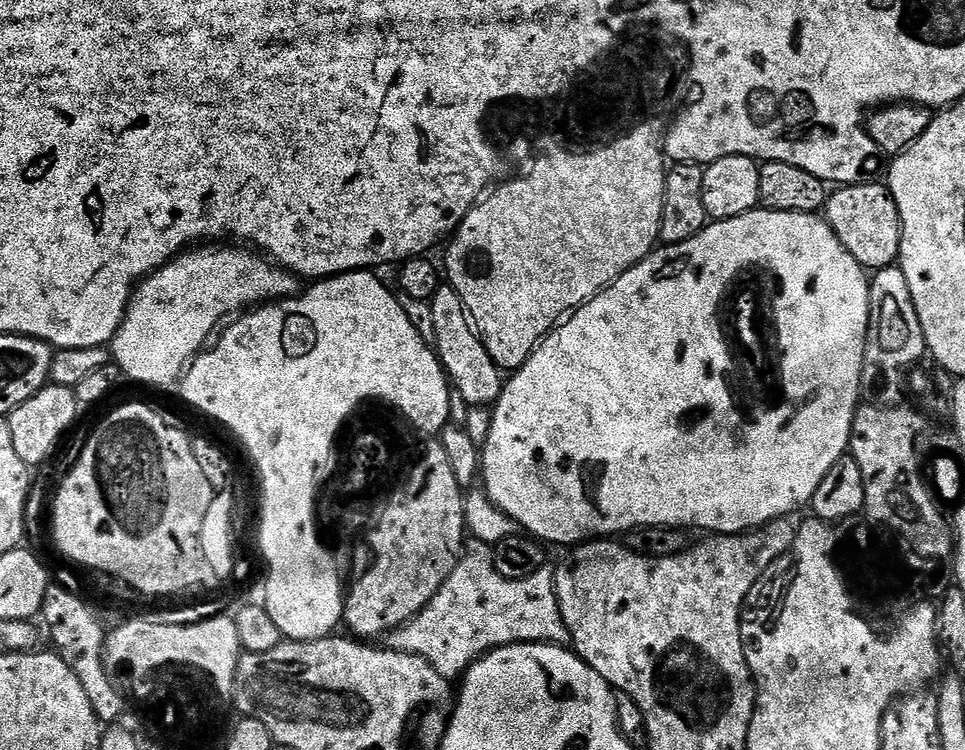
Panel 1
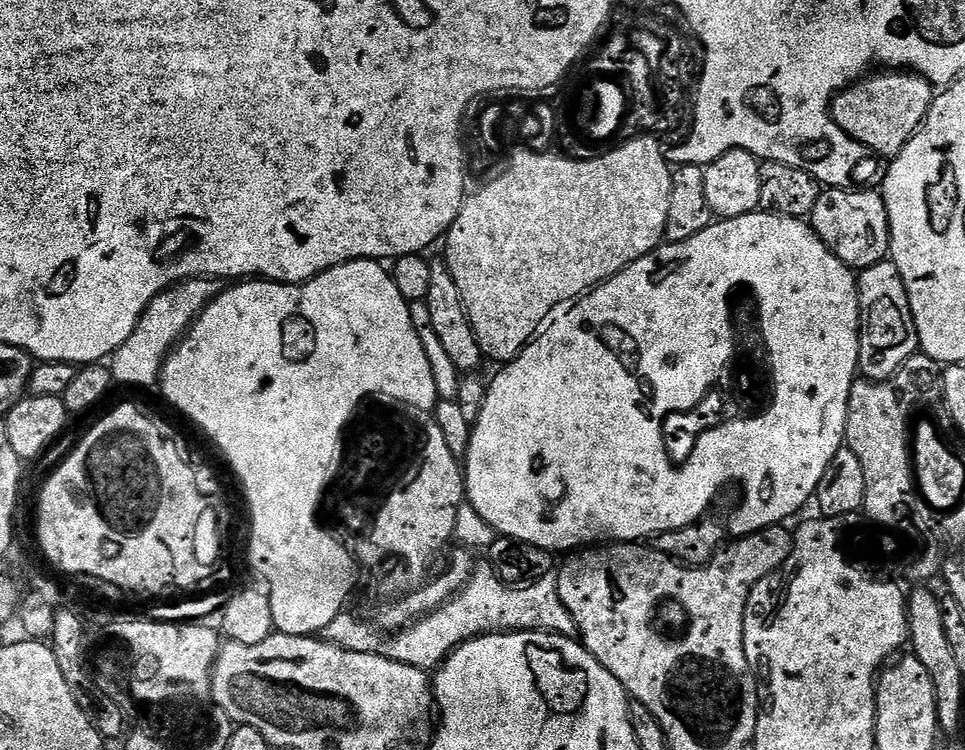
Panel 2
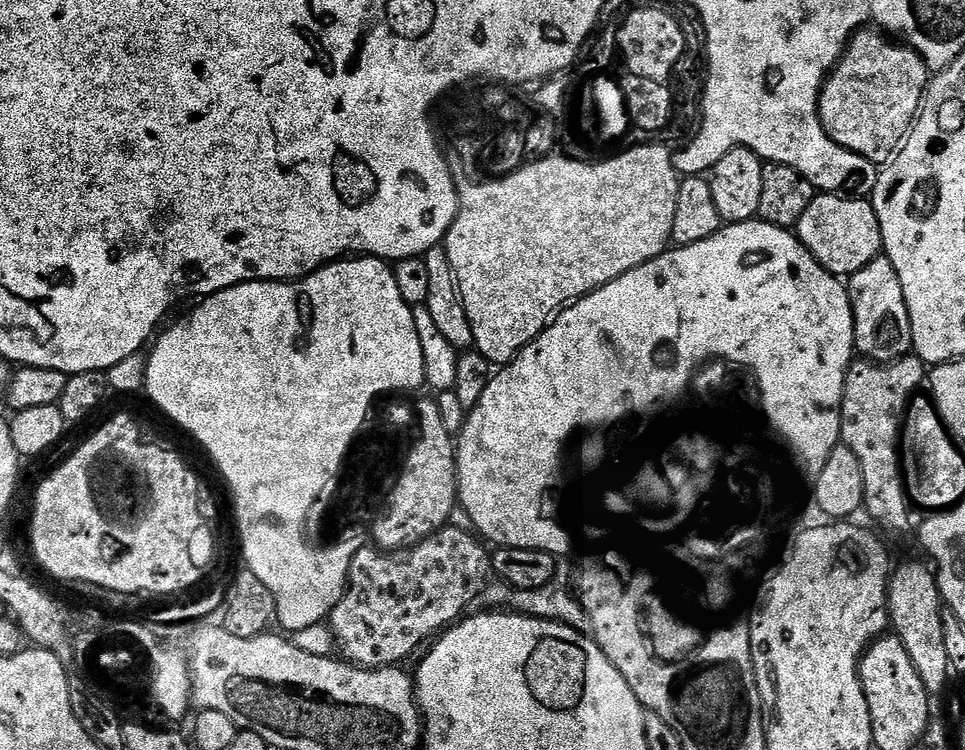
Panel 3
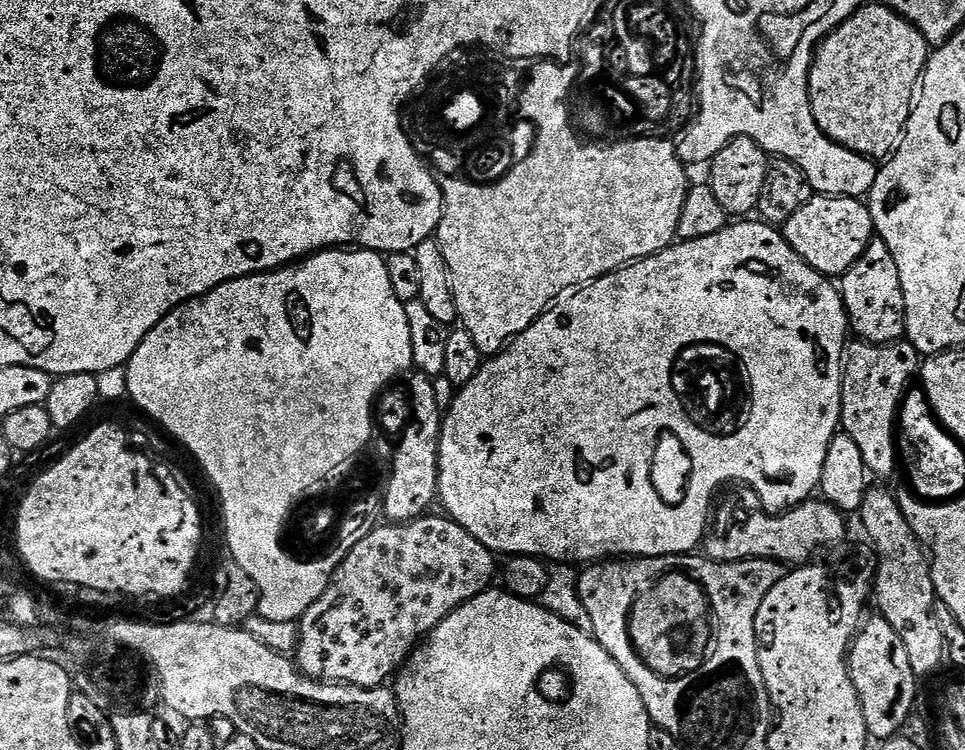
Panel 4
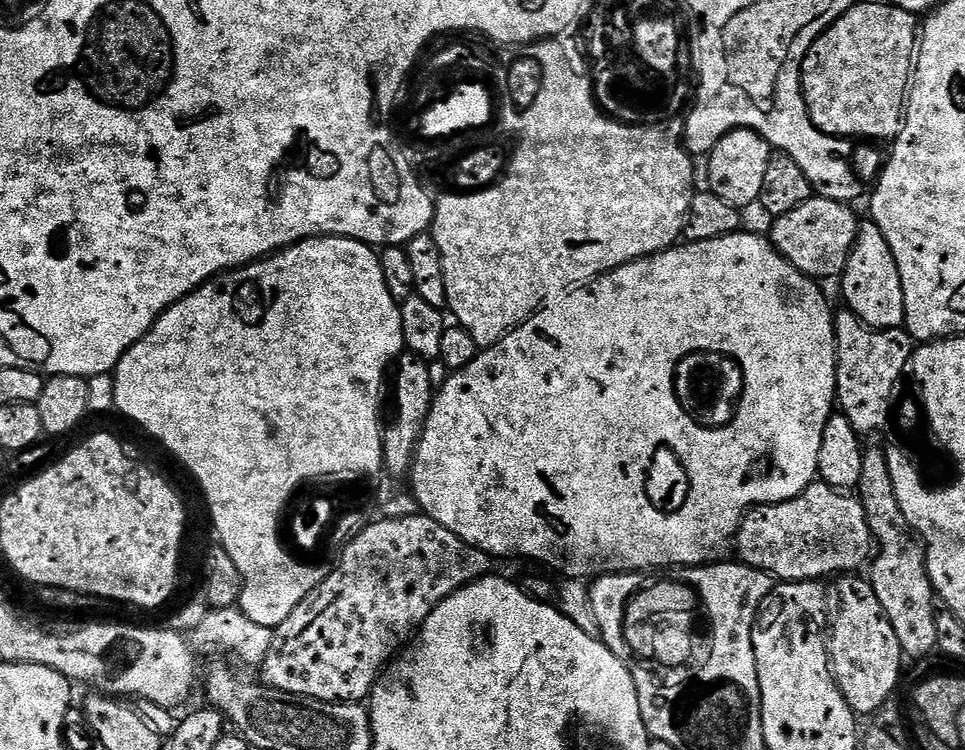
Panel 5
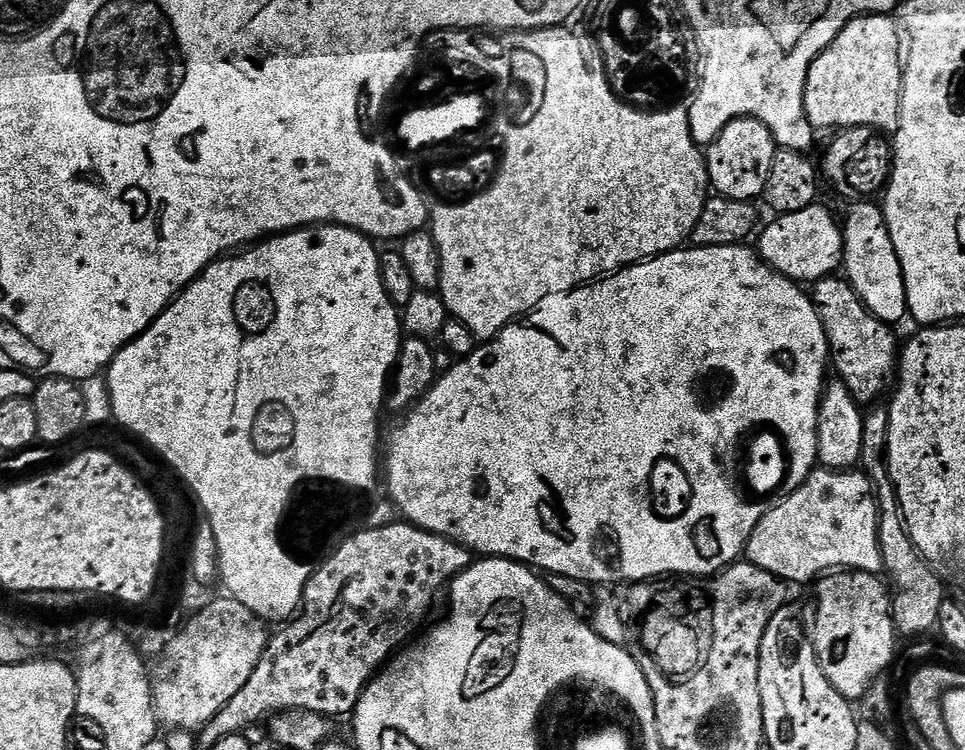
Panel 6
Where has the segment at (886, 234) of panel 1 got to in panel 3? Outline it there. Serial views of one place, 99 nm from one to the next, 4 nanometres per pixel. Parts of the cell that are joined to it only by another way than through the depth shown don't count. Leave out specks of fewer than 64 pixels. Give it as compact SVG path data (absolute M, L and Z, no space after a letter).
M818 194L806 206L806 214L794 226L801 242L830 274L851 278L875 256L881 255L884 243L878 226L878 214L871 199L855 200L848 194Z

